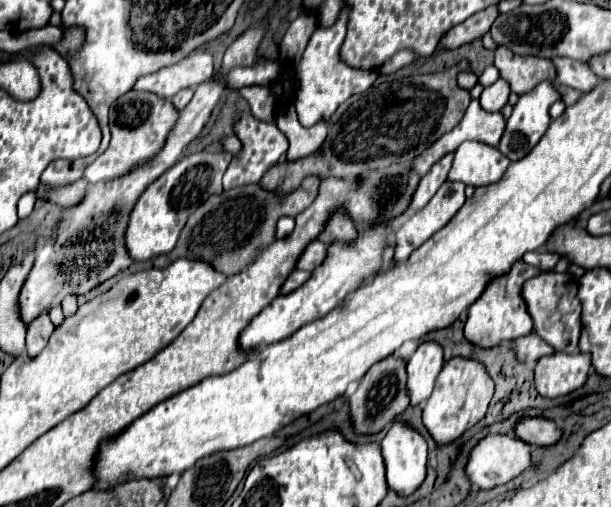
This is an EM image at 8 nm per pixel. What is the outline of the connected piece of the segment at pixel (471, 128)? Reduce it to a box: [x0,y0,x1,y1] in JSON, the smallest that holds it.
[412,100,506,174]

